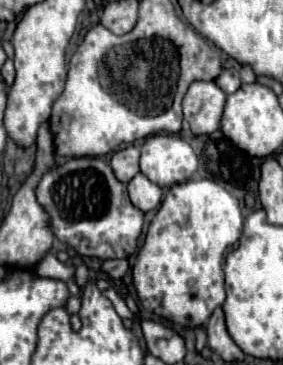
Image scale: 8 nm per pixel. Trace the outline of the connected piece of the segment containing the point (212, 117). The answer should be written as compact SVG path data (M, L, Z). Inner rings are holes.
M194 81L184 95L182 109L184 109L184 119L190 123L190 129L194 135L208 135L214 133L220 127L220 117L224 111L226 103L226 93L214 83L214 81Z

